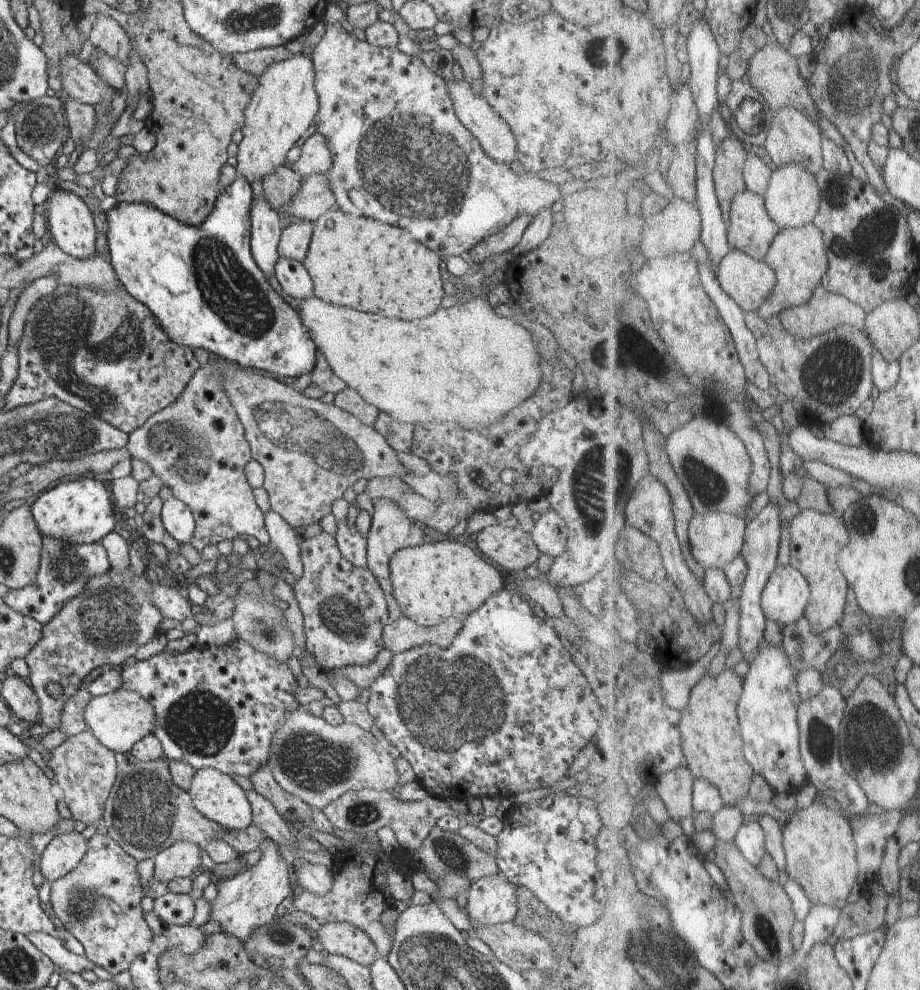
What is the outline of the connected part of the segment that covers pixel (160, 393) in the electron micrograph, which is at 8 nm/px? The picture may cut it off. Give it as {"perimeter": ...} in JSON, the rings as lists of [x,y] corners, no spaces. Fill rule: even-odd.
{"perimeter":[[[58,284],[52,293],[42,297],[29,310],[18,346],[20,371],[2,411],[54,397],[74,409],[96,415],[127,435],[140,428],[153,414],[171,405],[201,367],[193,349],[176,344],[158,326],[151,310],[129,295],[122,284],[110,293]]]}

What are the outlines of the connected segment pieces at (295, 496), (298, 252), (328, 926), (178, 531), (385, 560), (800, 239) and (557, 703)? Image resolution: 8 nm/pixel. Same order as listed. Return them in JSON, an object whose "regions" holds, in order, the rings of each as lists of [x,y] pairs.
{"regions":[[[[212,358],[210,364],[218,368],[223,375],[221,386],[244,427],[245,437],[251,448],[251,458],[264,468],[263,487],[269,494],[271,509],[282,516],[290,526],[307,527],[321,521],[332,512],[332,504],[343,498],[344,492],[360,478],[398,478],[400,472],[417,475],[405,469],[394,451],[395,448],[384,435],[334,403],[308,398],[294,386],[283,384],[272,376],[260,374],[256,369],[244,368],[216,358]]],[[[302,221],[283,228],[278,245],[279,256],[303,263],[311,243],[313,225],[310,221]]],[[[324,923],[314,938],[315,944],[323,952],[344,955],[366,967],[370,967],[378,958],[379,950],[375,942],[352,923]]],[[[171,496],[161,508],[164,528],[180,543],[190,543],[195,532],[195,520],[189,506]]],[[[380,497],[374,504],[374,514],[372,514],[372,524],[367,534],[367,567],[376,577],[378,584],[382,587],[387,607],[389,608],[390,621],[396,620],[403,615],[400,605],[393,595],[393,584],[391,581],[391,558],[392,555],[402,547],[411,547],[421,544],[427,537],[424,535],[423,528],[426,525],[420,521],[413,521],[407,512],[394,500]]],[[[815,222],[803,227],[783,229],[770,249],[767,261],[778,271],[779,285],[775,293],[762,305],[758,312],[771,319],[786,309],[808,304],[817,293],[824,277],[831,269],[825,232]]],[[[502,589],[490,595],[490,598],[474,613],[463,618],[463,626],[456,634],[455,640],[447,649],[436,645],[414,647],[401,653],[395,653],[382,676],[378,676],[370,686],[370,699],[367,702],[370,714],[378,730],[385,736],[386,745],[394,745],[412,765],[416,780],[428,795],[451,799],[481,798],[485,796],[510,797],[525,790],[534,790],[550,786],[566,777],[572,764],[580,761],[586,746],[598,732],[602,723],[603,712],[597,698],[593,695],[591,684],[584,678],[583,671],[573,661],[567,645],[558,636],[552,623],[545,623],[532,613],[532,603],[526,597],[518,596],[516,590]]]]}

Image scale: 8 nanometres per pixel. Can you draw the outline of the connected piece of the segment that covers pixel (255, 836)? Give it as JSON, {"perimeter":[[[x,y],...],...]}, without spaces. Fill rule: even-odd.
{"perimeter":[[[116,753],[117,777],[110,798],[103,812],[102,825],[107,826],[110,835],[132,858],[152,859],[161,850],[178,841],[194,842],[198,846],[208,841],[226,841],[243,857],[256,850],[267,838],[266,833],[252,821],[244,830],[230,830],[204,816],[192,802],[189,791],[174,784],[167,760],[141,761],[132,753]]]}

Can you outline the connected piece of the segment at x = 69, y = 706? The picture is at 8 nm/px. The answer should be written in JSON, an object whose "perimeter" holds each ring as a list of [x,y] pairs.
{"perimeter":[[[84,688],[83,690],[76,691],[72,698],[65,702],[59,728],[67,737],[77,735],[79,732],[89,729],[84,713],[92,697],[89,690]]]}

